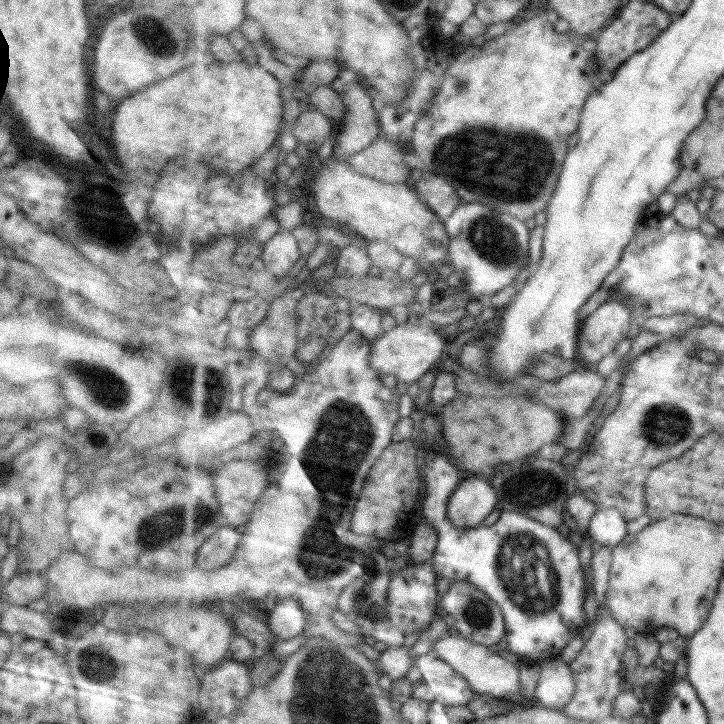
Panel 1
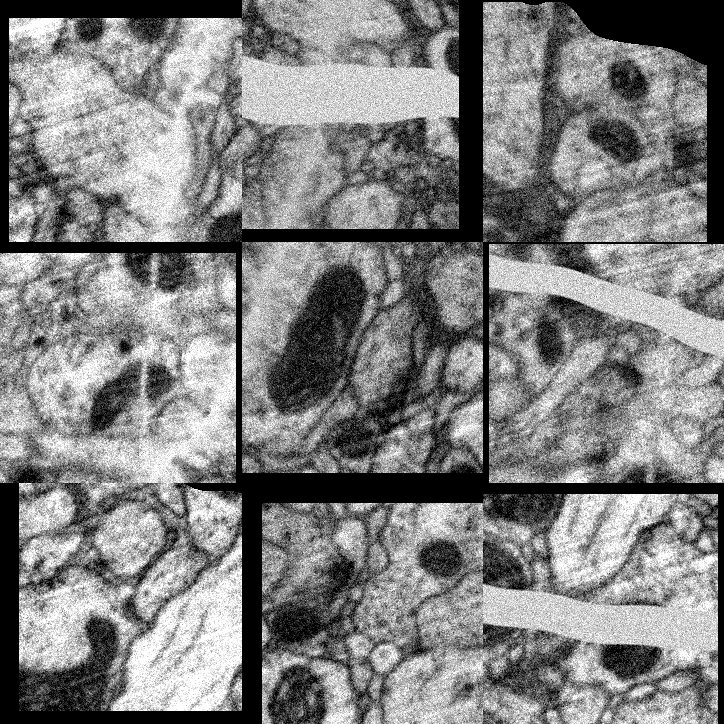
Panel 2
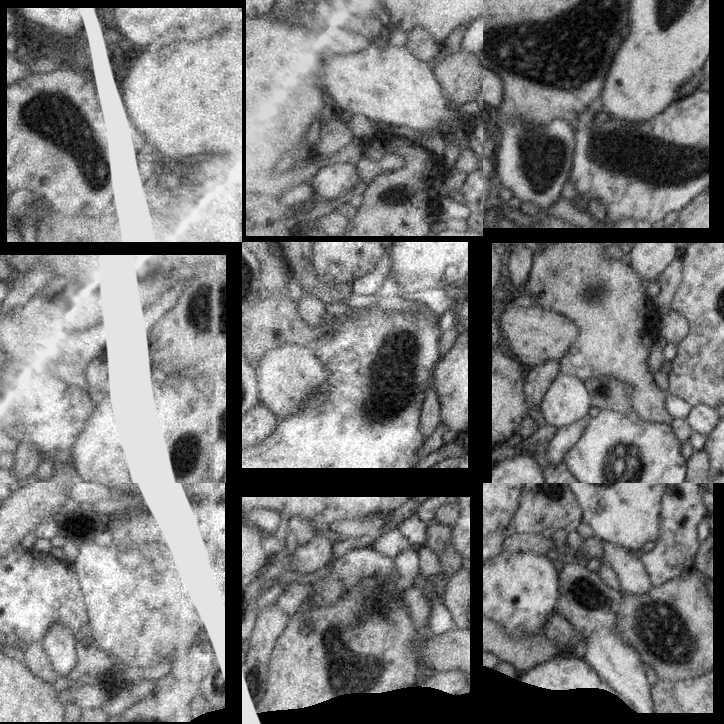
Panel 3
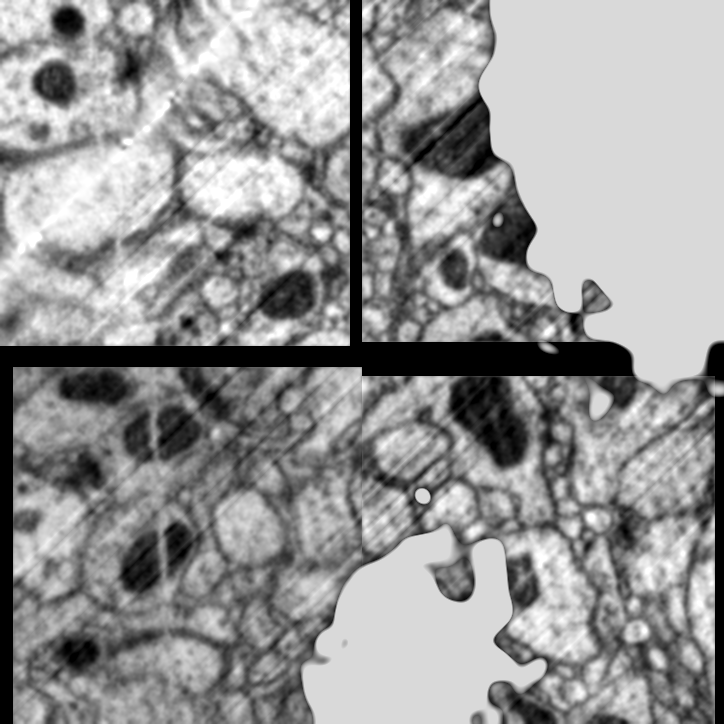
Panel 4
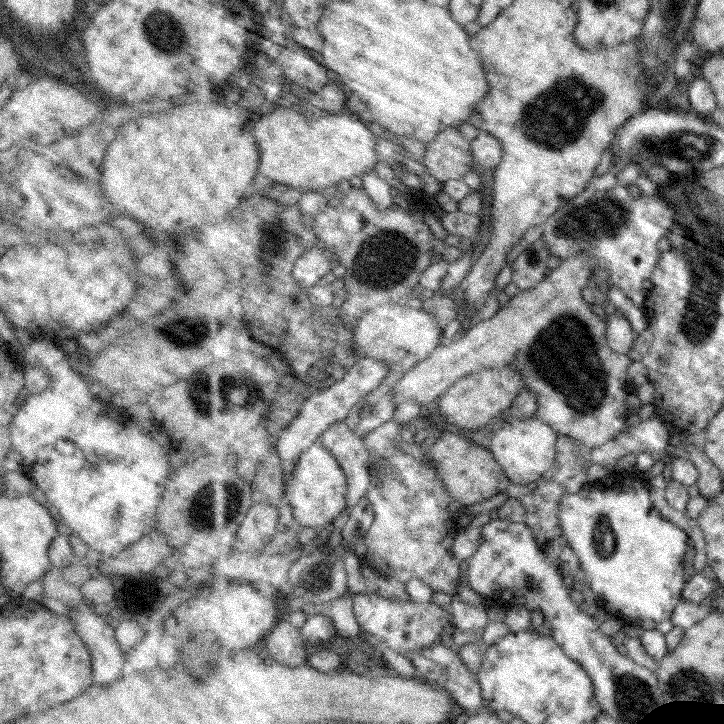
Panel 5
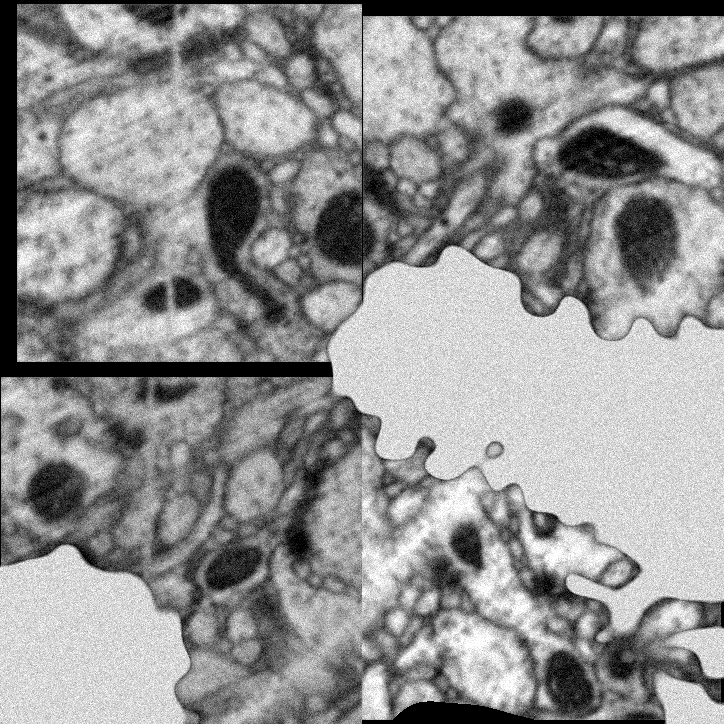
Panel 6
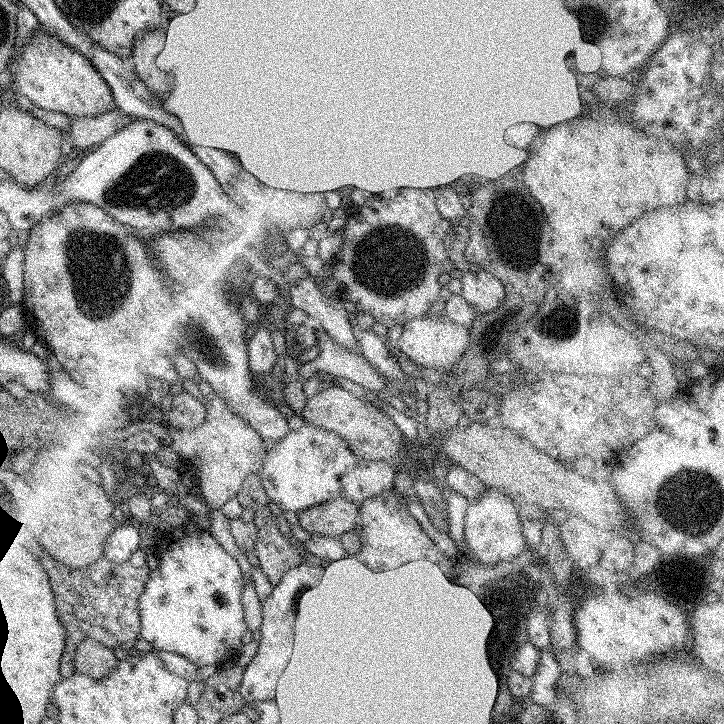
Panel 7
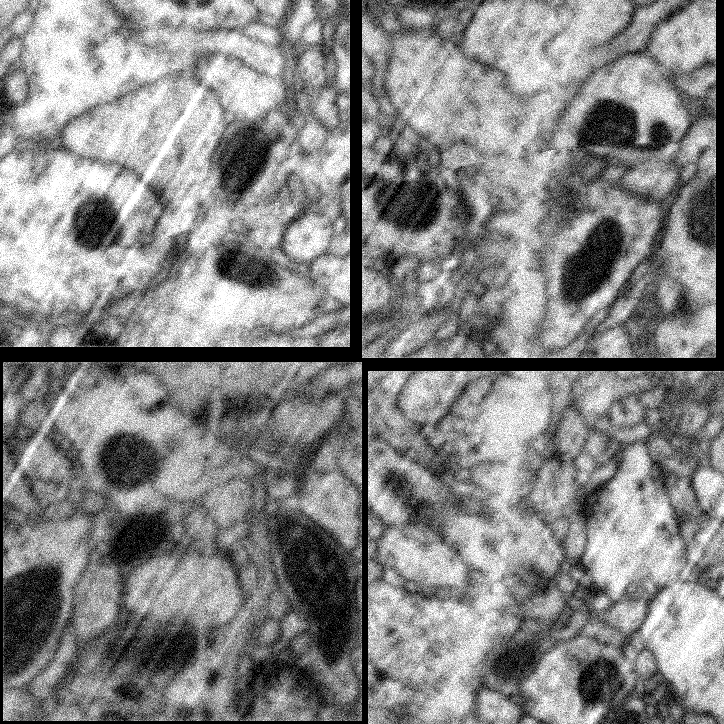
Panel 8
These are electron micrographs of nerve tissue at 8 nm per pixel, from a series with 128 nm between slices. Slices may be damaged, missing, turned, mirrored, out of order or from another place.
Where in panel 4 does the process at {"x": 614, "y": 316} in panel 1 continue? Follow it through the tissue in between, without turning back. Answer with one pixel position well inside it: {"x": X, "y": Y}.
{"x": 545, "y": 332}

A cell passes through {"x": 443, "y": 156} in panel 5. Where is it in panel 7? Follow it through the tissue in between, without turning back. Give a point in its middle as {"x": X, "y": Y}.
{"x": 301, "y": 209}

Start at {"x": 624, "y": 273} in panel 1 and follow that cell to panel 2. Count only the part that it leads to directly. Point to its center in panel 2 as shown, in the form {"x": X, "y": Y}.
{"x": 669, "y": 588}

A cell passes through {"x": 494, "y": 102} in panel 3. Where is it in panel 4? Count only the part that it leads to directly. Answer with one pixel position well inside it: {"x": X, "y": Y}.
{"x": 395, "y": 178}

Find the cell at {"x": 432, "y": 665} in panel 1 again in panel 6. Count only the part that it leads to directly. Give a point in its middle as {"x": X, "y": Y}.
{"x": 486, "y": 662}

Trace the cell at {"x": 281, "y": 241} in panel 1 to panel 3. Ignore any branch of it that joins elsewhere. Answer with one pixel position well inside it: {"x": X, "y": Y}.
{"x": 335, "y": 181}

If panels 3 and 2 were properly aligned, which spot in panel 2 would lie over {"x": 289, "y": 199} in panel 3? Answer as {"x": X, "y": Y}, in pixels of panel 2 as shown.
{"x": 706, "y": 416}

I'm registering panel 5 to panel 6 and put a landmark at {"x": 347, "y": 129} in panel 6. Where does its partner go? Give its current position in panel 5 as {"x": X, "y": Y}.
{"x": 378, "y": 148}

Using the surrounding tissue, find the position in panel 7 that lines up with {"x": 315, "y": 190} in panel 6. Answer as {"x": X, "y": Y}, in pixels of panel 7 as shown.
{"x": 431, "y": 234}

